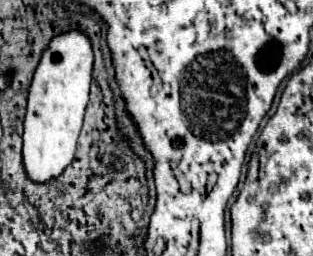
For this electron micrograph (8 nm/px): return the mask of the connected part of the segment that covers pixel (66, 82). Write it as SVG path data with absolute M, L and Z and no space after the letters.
M72 29L52 37L48 47L44 49L30 85L28 111L24 119L22 157L24 169L32 181L50 181L72 163L76 139L84 119L84 109L88 103L92 63L92 41L80 29Z

